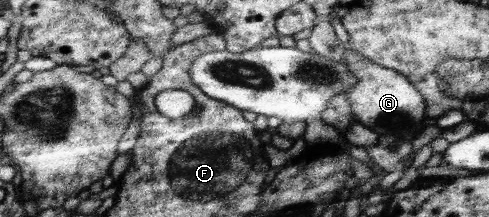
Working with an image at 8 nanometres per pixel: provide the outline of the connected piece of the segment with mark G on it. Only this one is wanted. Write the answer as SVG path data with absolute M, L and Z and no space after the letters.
M349 46L346 47L343 58L351 72L359 79L355 87L351 87L346 93L353 109L353 116L379 137L394 135L411 143L412 139L420 136L422 129L425 129L426 125L422 125L422 121L429 121L427 105L420 90L416 89L404 74L382 67Z

